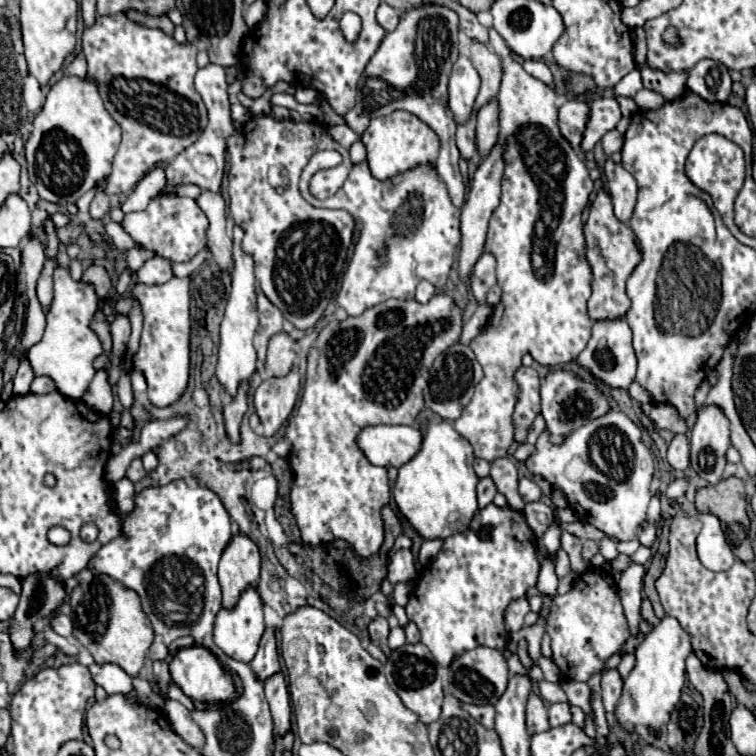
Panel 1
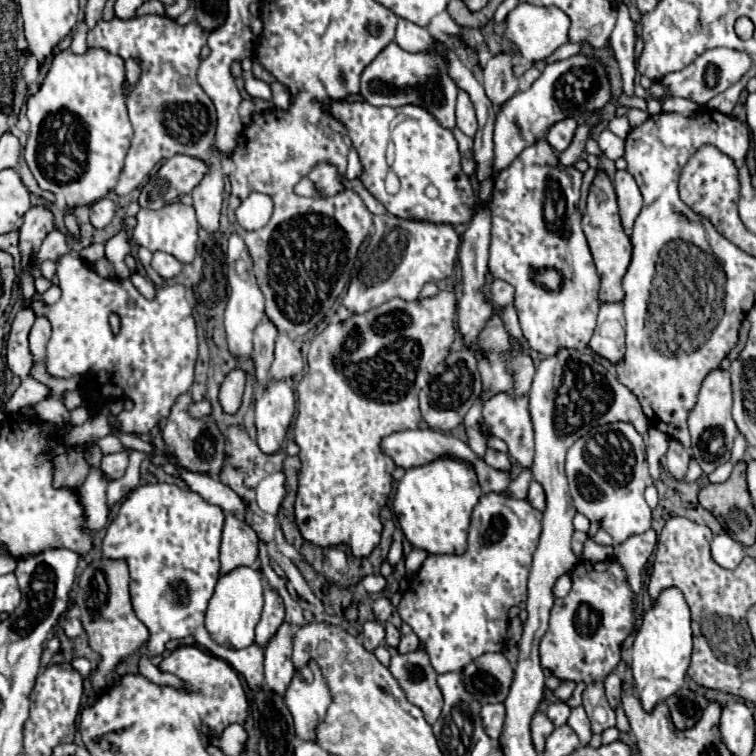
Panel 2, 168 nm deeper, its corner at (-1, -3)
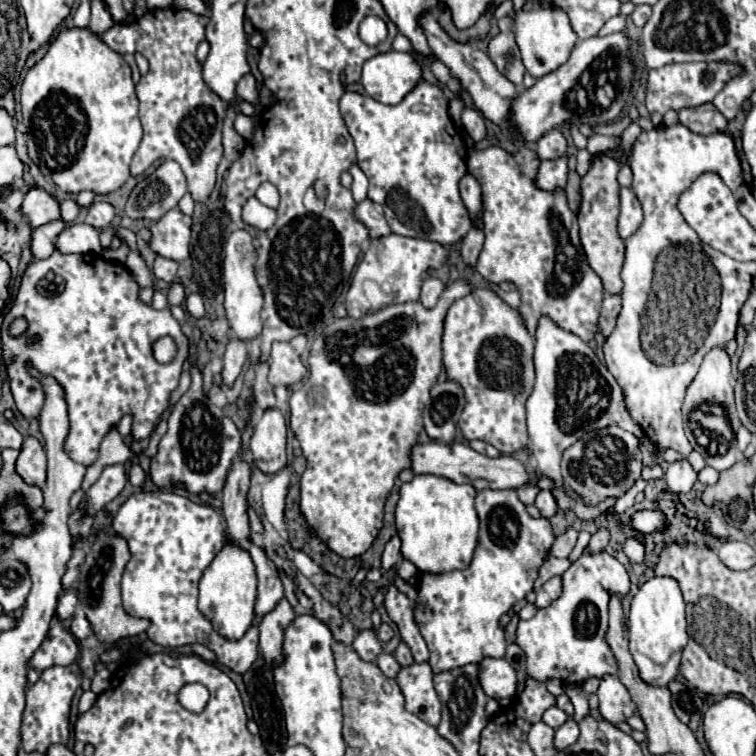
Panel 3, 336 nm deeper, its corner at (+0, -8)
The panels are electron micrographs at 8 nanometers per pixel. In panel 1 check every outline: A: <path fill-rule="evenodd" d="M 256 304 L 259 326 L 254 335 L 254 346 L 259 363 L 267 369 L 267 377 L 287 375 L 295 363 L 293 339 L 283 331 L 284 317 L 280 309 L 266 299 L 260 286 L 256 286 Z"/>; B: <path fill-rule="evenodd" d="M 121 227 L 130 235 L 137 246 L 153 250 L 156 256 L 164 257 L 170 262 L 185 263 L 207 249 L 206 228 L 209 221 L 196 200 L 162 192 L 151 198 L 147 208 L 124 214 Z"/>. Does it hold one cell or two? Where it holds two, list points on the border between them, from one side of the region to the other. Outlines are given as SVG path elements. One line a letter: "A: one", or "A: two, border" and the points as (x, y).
A: two, border (282, 331), (276, 332), (267, 342), (265, 357), (262, 363)
B: one

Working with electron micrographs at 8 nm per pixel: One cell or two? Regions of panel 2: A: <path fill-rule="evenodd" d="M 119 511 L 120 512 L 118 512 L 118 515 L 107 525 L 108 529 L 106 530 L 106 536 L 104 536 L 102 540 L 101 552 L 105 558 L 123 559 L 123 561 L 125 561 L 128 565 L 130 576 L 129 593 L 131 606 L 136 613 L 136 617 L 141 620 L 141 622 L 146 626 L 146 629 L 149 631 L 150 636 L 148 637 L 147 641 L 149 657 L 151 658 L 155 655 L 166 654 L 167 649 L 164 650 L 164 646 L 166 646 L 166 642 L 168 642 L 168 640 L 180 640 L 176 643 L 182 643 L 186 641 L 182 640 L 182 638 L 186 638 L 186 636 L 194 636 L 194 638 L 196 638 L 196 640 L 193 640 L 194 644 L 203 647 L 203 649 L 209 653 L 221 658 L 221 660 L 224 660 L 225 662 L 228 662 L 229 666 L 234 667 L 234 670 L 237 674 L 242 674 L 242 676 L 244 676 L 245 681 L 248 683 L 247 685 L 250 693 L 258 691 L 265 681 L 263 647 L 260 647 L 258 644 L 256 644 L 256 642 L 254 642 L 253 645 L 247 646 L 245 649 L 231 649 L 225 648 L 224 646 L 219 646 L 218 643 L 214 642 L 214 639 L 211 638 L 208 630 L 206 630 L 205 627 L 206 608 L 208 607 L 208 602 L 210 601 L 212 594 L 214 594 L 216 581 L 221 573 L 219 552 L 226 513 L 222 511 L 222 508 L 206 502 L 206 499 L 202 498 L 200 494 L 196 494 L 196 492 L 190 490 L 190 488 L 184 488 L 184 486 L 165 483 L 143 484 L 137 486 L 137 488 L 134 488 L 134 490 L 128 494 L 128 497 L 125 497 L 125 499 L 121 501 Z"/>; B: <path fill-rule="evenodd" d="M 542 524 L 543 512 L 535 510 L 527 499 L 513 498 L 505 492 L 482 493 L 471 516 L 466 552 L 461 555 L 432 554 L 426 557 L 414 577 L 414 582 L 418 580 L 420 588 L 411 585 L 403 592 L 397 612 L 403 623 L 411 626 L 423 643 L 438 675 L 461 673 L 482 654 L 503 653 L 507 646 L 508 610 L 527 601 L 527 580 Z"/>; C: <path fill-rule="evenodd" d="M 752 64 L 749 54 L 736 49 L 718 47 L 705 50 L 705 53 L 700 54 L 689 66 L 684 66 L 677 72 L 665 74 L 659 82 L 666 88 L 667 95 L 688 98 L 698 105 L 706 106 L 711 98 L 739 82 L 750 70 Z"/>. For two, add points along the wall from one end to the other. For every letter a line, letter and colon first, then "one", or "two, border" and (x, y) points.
A: one
B: one
C: one

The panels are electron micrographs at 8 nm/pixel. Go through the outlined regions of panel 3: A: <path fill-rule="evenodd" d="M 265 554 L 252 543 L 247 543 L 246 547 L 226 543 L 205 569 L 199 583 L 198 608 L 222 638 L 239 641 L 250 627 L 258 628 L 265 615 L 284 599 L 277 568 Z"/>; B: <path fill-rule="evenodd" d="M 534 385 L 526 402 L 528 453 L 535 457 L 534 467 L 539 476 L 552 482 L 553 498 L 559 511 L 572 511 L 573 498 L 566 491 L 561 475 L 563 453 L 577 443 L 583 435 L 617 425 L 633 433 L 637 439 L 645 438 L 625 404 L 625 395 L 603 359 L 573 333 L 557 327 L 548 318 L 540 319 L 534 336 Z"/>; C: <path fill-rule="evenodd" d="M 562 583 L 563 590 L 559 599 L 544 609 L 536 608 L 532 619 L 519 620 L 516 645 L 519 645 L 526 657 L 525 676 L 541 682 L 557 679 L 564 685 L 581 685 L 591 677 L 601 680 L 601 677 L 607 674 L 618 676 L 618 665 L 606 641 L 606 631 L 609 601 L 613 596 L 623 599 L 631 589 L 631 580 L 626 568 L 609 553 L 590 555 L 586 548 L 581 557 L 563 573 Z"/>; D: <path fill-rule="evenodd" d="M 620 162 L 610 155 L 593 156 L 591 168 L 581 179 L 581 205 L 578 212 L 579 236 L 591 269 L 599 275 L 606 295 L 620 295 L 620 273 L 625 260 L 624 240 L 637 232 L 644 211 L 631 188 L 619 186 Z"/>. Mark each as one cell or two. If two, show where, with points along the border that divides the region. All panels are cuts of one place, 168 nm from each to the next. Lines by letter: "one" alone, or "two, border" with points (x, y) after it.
A: two, border (246, 546), (255, 568), (257, 580), (257, 594), (253, 607), (252, 625)
B: one
C: one
D: two, border (620, 186), (617, 232), (623, 240)

